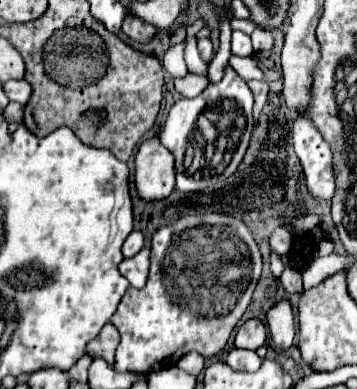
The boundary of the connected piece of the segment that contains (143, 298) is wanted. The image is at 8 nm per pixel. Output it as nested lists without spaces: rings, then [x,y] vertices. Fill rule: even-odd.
[[[203,209],[183,215],[175,223],[157,229],[151,241],[151,269],[147,285],[143,289],[129,287],[111,317],[111,323],[121,333],[113,369],[117,373],[151,373],[175,365],[189,351],[197,351],[205,359],[221,353],[231,331],[251,303],[255,285],[261,277],[261,267],[261,253],[251,231],[231,213]]]

